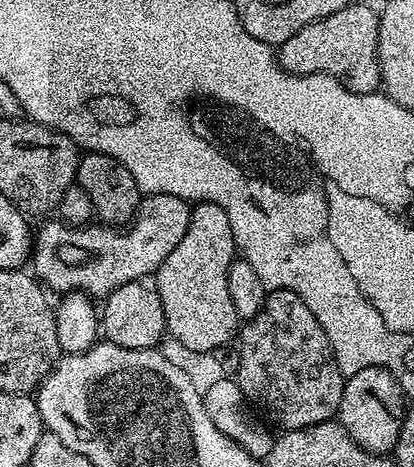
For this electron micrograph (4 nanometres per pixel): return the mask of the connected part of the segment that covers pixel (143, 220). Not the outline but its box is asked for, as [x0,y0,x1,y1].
[32,194,191,299]

